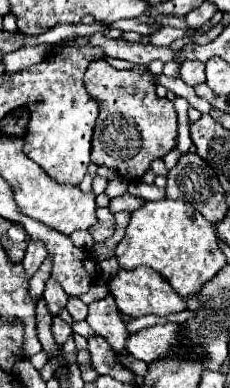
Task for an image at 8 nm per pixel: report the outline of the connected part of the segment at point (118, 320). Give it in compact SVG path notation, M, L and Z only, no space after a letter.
M108 294L102 300L96 300L88 306L88 318L86 322L90 324L90 328L104 336L108 340L108 344L114 348L116 354L126 356L126 338L130 336L126 322L122 320L120 310L116 308L114 296Z

